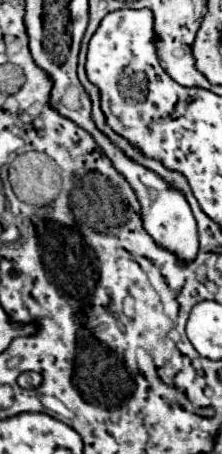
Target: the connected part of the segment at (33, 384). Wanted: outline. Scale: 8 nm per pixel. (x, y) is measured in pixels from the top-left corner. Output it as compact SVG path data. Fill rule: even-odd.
M22 372L18 376L18 384L22 388L38 388L40 382L42 382L42 376L38 372Z

